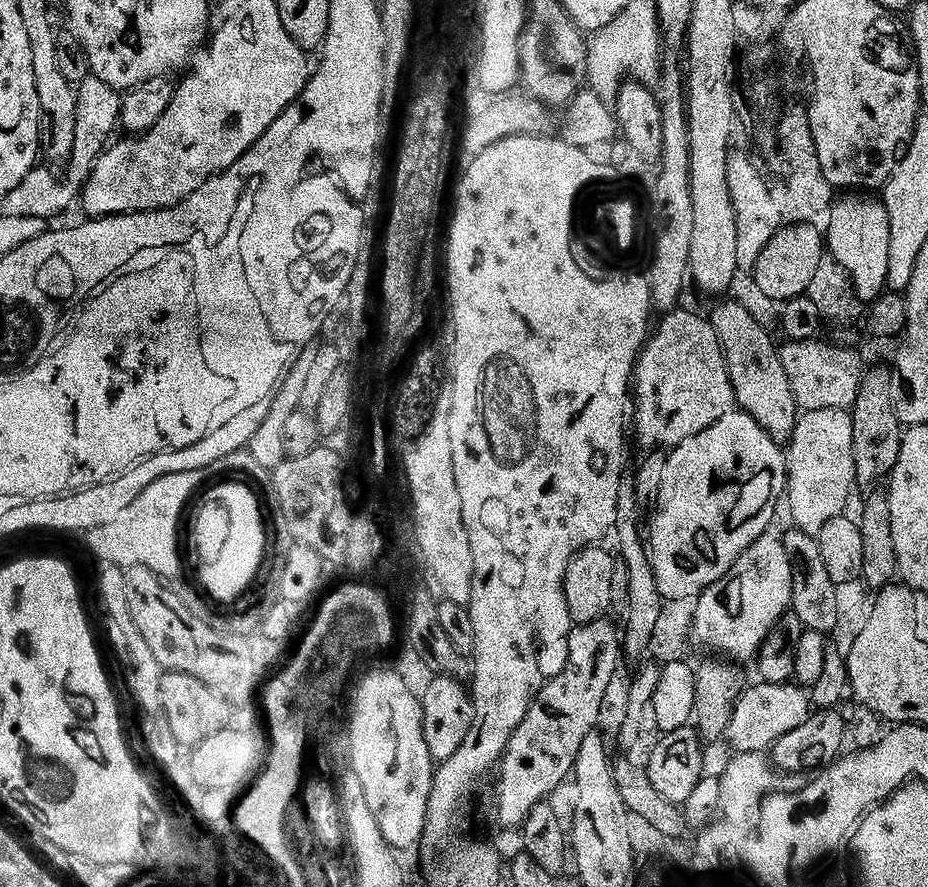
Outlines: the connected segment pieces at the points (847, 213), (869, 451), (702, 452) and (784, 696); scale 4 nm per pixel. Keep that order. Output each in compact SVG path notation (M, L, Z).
M844 194L831 205L826 216L826 252L851 281L851 291L857 301L871 302L885 291L890 270L890 214L883 199L872 194Z
M869 367L864 373L863 382L860 383L858 398L850 409L854 430L852 458L856 474L855 483L859 487L870 486L891 475L901 452L902 425L896 416L892 380L894 384L894 372L891 367Z
M733 410L727 412L726 415L717 424L710 426L706 430L702 430L702 434L698 434L694 438L690 438L686 442L677 444L675 448L667 453L668 461L663 461L663 470L661 478L661 488L658 490L658 496L654 505L652 516L652 533L647 533L646 544L650 549L650 559L652 569L654 570L654 578L656 579L656 589L660 591L661 597L665 601L695 601L697 596L707 592L709 588L714 586L714 582L718 582L724 575L731 570L734 562L738 562L738 558L750 545L758 542L769 531L768 528L772 524L772 519L776 516L776 491L781 491L782 486L788 482L788 461L786 452L777 441L762 426L758 426L758 422L753 416L746 412Z
M756 682L753 688L745 687L741 691L733 714L730 718L726 743L732 747L733 753L761 752L767 753L773 744L790 734L790 730L798 730L813 715L814 705L809 693L795 683L765 684Z

